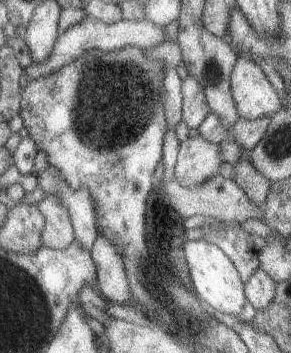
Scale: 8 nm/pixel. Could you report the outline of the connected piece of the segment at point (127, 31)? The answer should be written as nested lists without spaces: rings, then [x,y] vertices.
[[[83,16],[77,23],[68,27],[63,33],[60,33],[49,52],[49,55],[40,62],[31,62],[25,70],[27,81],[37,78],[44,78],[50,73],[57,71],[60,67],[67,65],[76,57],[79,57],[88,49],[94,48],[101,51],[111,51],[122,47],[138,47],[142,50],[153,49],[156,45],[163,43],[165,37],[163,34],[167,32],[163,30],[163,26],[149,23],[145,20],[124,20],[106,24],[100,21],[95,21],[89,16]]]

